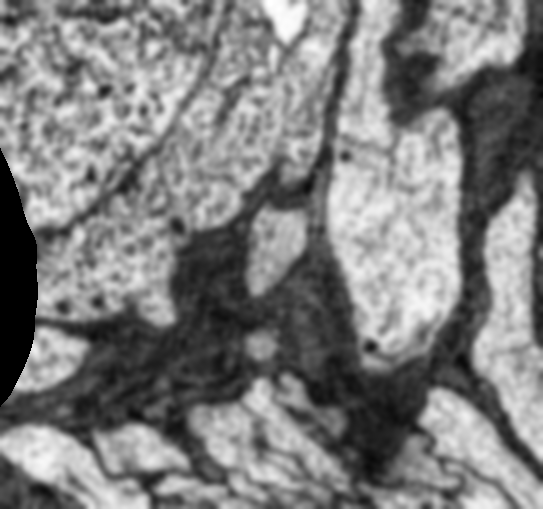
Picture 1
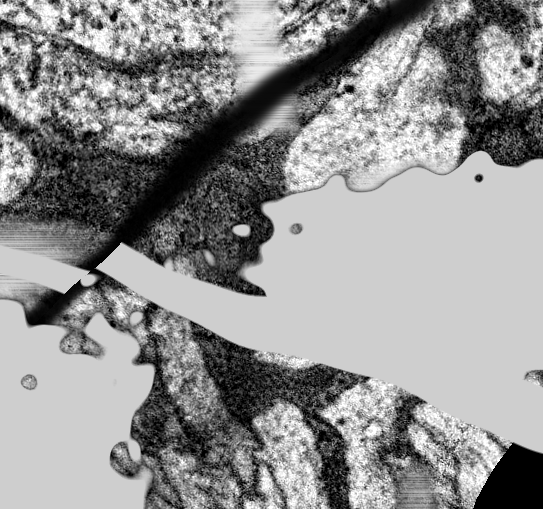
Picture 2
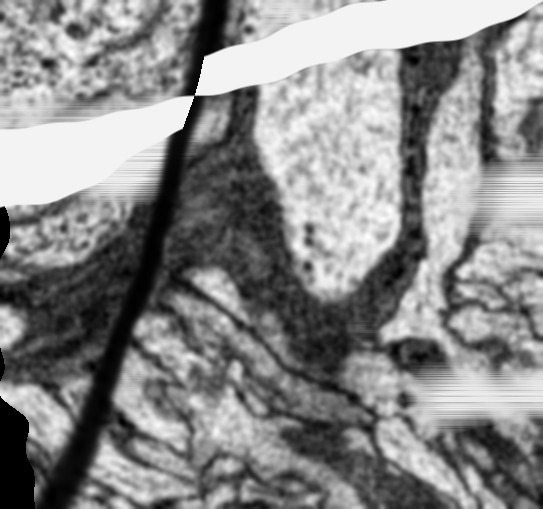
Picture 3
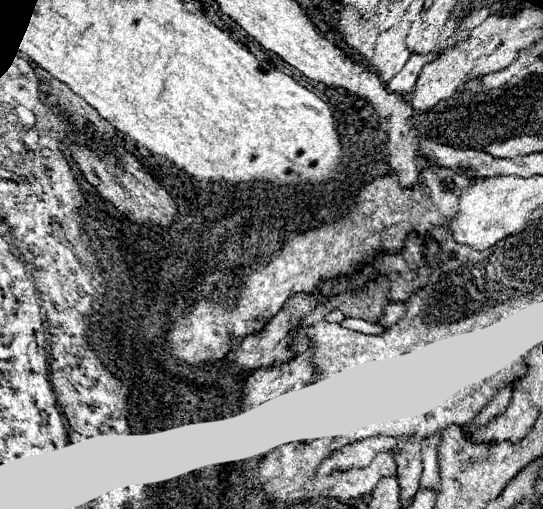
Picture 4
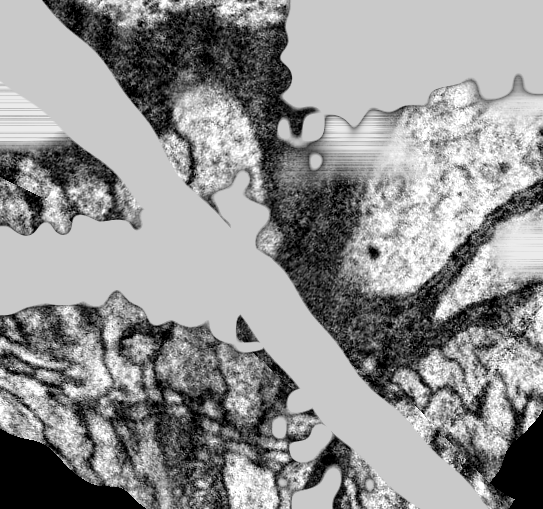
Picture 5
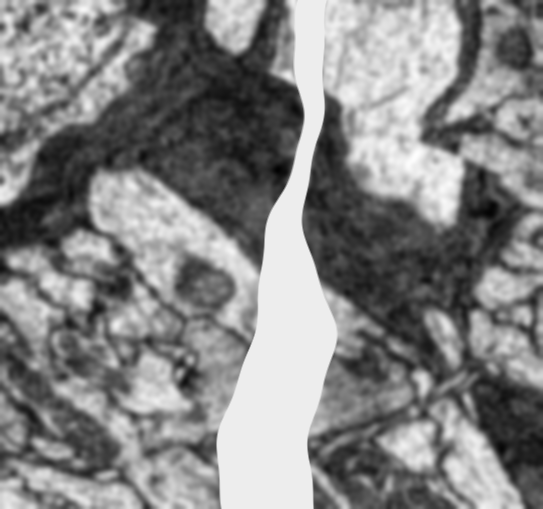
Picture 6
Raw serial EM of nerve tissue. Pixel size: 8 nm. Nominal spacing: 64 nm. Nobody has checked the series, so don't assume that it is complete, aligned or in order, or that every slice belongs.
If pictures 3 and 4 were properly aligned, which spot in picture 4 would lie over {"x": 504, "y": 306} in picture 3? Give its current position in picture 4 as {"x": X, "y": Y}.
{"x": 443, "y": 42}

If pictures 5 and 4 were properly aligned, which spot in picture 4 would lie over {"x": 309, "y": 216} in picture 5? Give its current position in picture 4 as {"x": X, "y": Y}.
{"x": 268, "y": 212}

